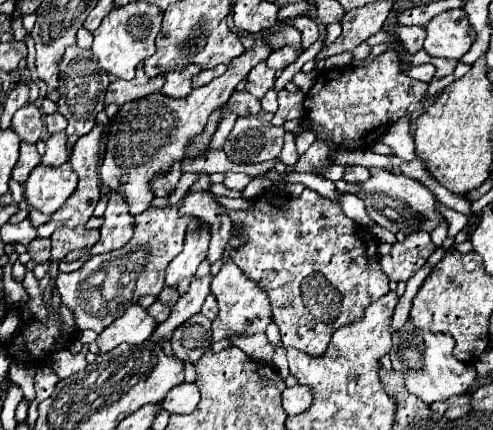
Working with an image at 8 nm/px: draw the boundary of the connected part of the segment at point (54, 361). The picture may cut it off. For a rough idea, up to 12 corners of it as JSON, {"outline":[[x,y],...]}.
{"outline":[[54,352],[48,366],[58,378],[68,378],[86,368],[84,352]]}

